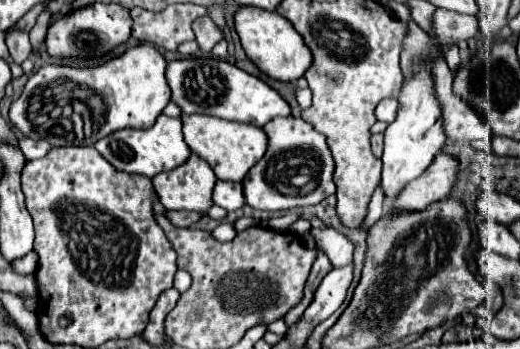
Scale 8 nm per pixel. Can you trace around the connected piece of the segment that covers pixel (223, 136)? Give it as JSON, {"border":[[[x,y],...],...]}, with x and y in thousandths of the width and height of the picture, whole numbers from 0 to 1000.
{"border":[[[371,327],[371,332],[348,332],[352,338],[352,390],[360,418],[390,453],[413,493],[421,516],[440,516],[440,521],[463,521],[471,499],[506,453],[513,430],[513,384],[506,367],[483,361],[483,355],[460,355],[460,350],[440,350],[440,344],[421,344],[413,332],[390,332],[390,327]]]}

